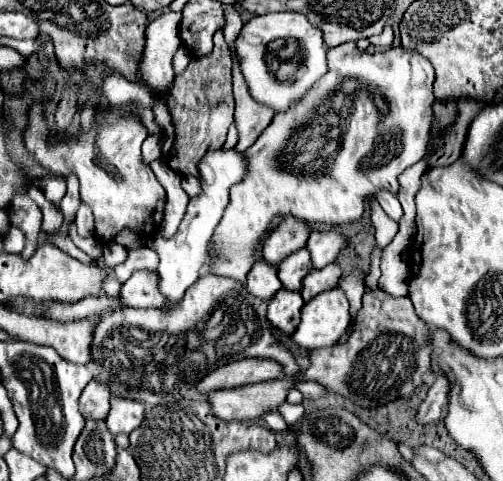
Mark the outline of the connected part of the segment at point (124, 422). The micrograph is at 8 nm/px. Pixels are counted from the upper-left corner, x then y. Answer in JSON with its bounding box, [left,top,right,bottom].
[106,397,146,435]

